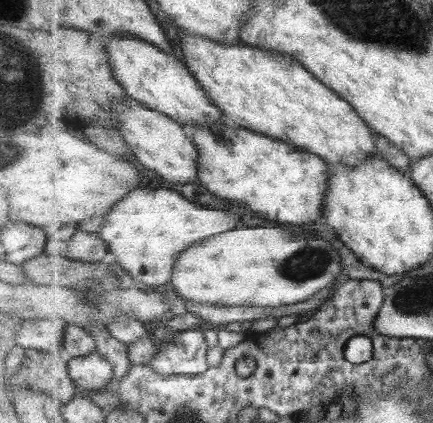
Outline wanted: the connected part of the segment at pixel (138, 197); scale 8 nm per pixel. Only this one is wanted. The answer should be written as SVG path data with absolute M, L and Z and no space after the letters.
M135 188L120 204L114 204L106 216L104 228L100 227L100 238L109 246L115 262L131 277L144 283L147 289L164 286L171 282L172 271L178 255L192 245L211 236L234 229L240 216L225 210L210 210L190 202L174 190L160 188L152 198L152 188Z

